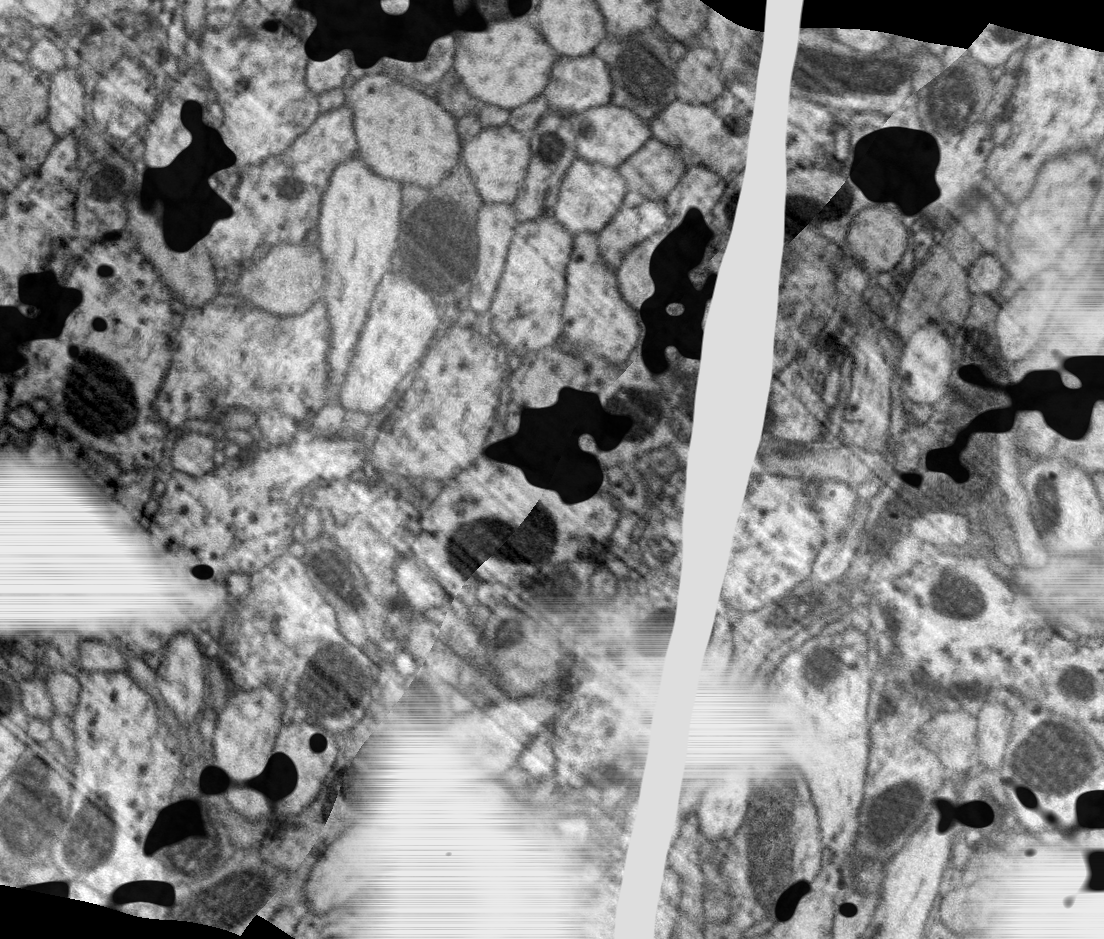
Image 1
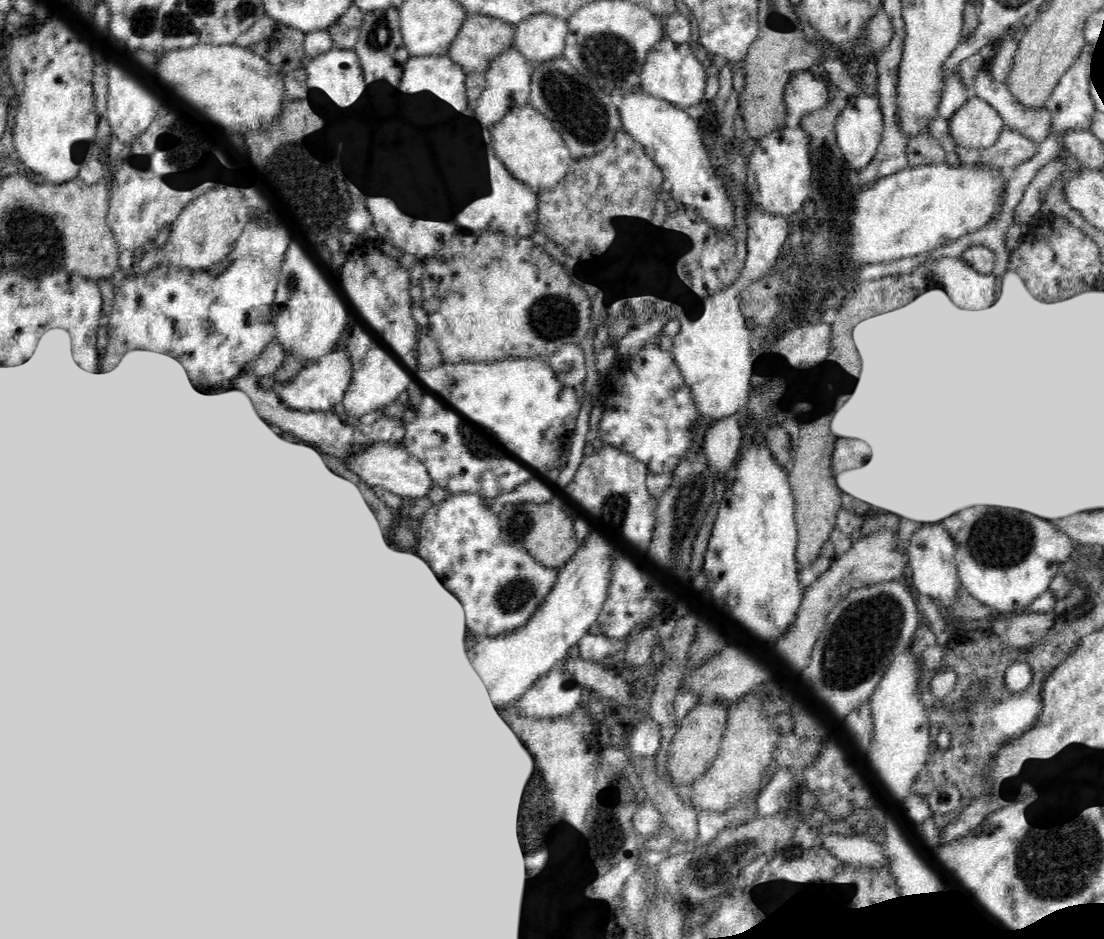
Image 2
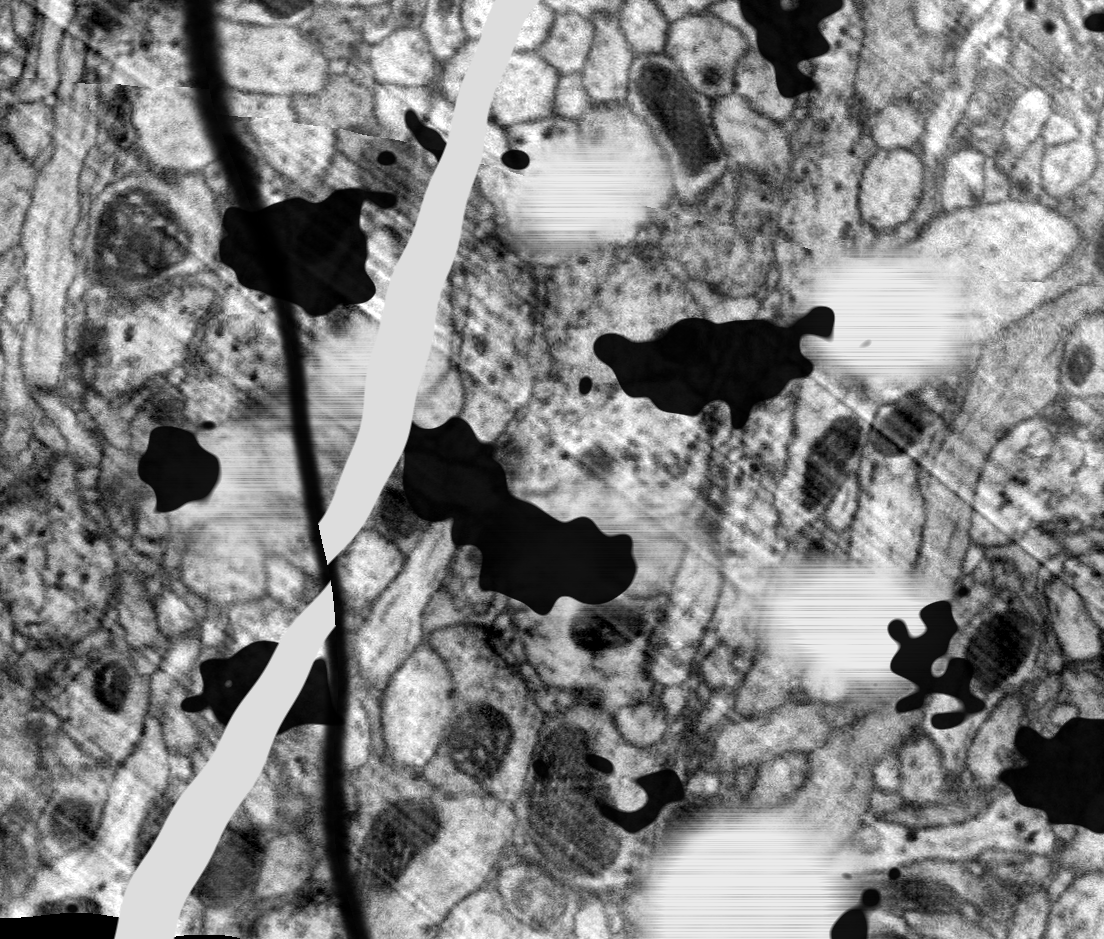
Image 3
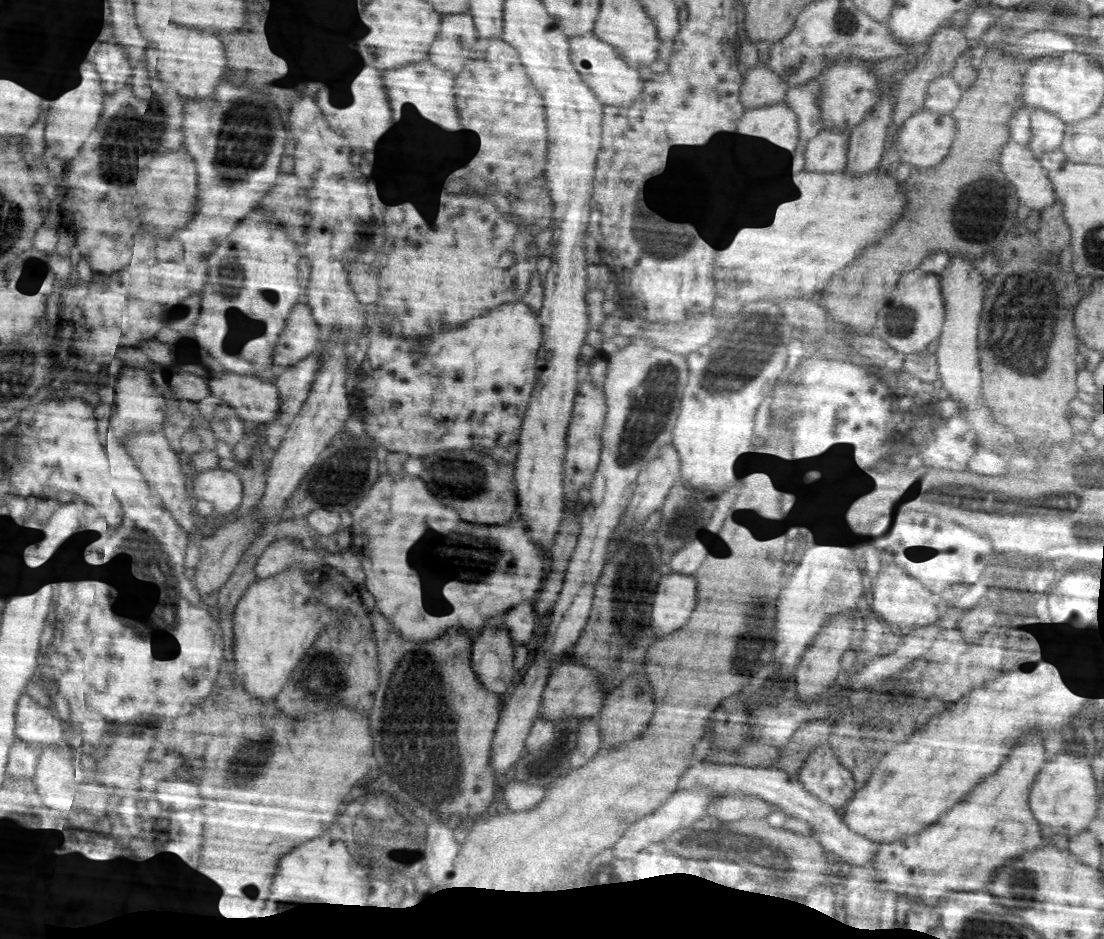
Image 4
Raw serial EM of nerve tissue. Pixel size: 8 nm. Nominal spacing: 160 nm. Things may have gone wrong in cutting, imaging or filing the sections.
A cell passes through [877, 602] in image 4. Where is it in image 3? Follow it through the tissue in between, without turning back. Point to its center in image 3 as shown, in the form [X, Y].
[1080, 638]

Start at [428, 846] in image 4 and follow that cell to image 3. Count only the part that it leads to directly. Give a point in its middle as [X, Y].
[592, 938]

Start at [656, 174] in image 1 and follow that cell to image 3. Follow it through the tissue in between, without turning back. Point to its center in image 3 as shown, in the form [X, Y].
[572, 39]

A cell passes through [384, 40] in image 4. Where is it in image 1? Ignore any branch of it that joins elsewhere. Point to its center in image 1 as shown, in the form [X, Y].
[591, 196]

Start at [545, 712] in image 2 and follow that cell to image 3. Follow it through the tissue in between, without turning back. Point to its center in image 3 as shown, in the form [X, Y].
[642, 725]

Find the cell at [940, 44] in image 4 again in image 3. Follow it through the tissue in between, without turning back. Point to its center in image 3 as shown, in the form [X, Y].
[1026, 185]

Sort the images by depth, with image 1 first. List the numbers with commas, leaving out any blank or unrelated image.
1, 2, 3, 4

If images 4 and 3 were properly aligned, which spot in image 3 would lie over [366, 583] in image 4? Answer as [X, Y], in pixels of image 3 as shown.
[516, 649]

